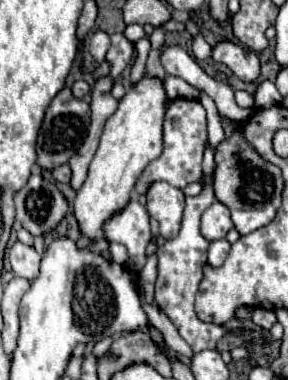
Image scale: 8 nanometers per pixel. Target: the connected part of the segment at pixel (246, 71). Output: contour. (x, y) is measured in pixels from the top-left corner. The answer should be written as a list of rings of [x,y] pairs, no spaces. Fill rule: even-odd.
[[[220,42],[214,52],[212,60],[218,64],[228,66],[236,78],[240,78],[246,84],[252,84],[260,76],[260,60],[254,52],[244,50],[242,46],[234,42]]]

